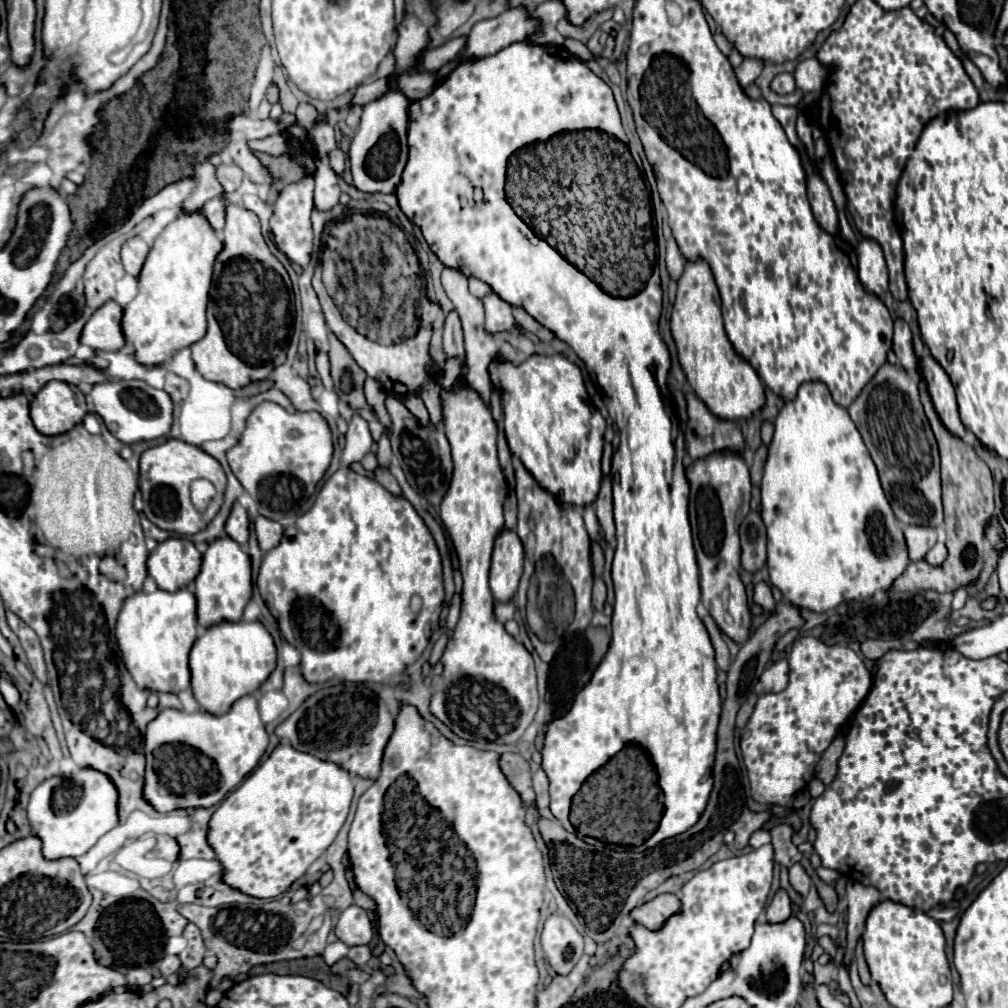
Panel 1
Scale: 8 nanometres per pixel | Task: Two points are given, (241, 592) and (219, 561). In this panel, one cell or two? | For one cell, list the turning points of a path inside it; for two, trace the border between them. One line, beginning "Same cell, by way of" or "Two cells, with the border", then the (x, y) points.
Same cell, by way of (228, 579)

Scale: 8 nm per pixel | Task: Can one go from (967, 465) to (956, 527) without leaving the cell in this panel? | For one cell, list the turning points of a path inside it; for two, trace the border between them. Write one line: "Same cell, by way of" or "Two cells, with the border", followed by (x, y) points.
Same cell, by way of (963, 497)

